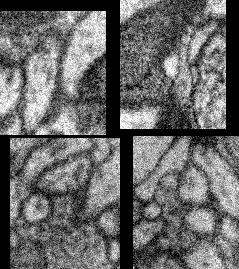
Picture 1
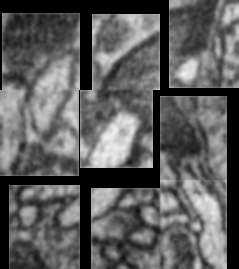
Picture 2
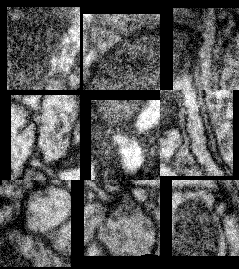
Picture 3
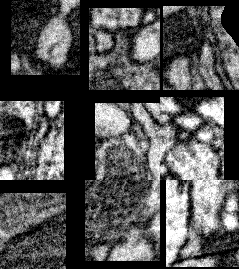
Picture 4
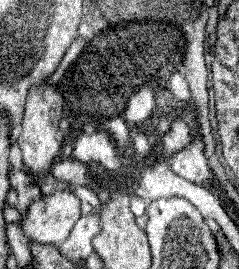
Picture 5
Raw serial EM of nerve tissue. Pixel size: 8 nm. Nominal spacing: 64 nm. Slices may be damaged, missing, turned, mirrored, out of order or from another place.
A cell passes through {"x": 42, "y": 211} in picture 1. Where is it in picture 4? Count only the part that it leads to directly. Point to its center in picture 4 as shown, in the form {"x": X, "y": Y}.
{"x": 105, "y": 39}

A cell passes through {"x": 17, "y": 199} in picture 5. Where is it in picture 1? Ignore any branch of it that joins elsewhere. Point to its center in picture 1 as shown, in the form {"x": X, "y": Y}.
{"x": 74, "y": 174}

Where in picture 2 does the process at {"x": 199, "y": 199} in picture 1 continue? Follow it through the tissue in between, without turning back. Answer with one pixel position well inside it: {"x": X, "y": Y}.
{"x": 166, "y": 177}

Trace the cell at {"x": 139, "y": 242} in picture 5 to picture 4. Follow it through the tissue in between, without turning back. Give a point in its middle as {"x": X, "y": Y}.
{"x": 196, "y": 167}

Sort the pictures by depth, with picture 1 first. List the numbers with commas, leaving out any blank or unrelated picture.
1, 2, 4, 3, 5

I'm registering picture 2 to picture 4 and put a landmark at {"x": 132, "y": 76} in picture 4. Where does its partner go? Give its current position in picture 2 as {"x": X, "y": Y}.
{"x": 50, "y": 249}

